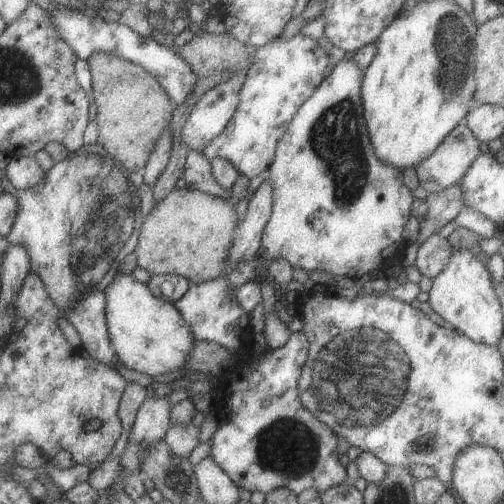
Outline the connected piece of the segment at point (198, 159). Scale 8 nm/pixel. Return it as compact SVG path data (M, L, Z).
M187 151L183 174L180 177L185 180L186 184L194 184L195 188L201 192L221 196L221 198L231 198L232 191L223 190L215 182L211 174L210 160L200 152Z

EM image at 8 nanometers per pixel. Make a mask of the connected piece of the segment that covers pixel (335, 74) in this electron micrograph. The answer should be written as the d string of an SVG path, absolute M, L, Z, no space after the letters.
M353 58L350 60L345 59L335 64L328 76L317 86L315 92L299 106L297 112L295 112L295 116L293 116L293 120L287 124L283 136L277 141L273 162L271 162L267 170L272 190L271 212L261 231L259 248L257 248L256 255L264 263L281 259L289 262L292 267L303 268L307 272L310 270L324 270L331 273L332 276L346 276L355 280L361 275L367 274L370 270L384 271L390 266L390 262L401 260L405 247L401 232L403 232L403 226L405 226L407 220L413 215L413 211L411 210L413 194L403 185L401 171L393 168L393 166L387 166L387 164L379 162L373 152L362 111L361 81L363 71L355 64Z

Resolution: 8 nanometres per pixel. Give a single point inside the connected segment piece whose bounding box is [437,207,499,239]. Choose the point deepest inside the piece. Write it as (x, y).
(470, 219)

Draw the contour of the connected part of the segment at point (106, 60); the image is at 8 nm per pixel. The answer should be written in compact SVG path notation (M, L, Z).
M95 52L86 61L93 79L97 144L103 146L125 172L137 172L153 152L163 128L170 126L171 112L175 106L157 79L139 64L105 52Z

